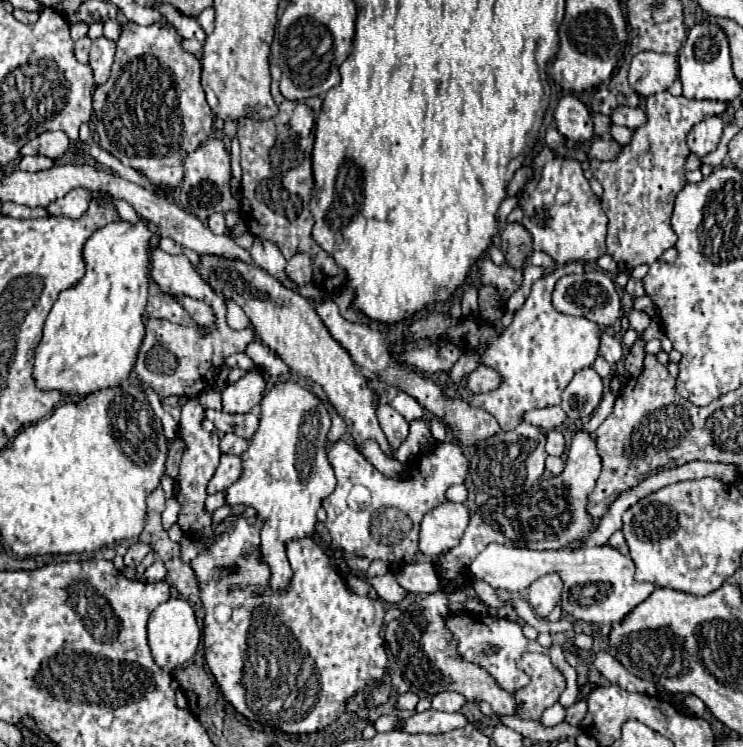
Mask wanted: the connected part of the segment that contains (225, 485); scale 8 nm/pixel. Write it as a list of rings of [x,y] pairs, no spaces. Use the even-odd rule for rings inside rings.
[[[221,455],[221,463],[217,473],[207,485],[207,493],[217,493],[217,491],[227,491],[243,473],[243,463],[241,457],[237,455]]]

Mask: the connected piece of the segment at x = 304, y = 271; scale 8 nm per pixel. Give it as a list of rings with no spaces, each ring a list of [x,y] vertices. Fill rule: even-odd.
[[[297,253],[287,261],[285,273],[291,281],[295,281],[297,285],[305,285],[313,279],[313,269],[311,269],[311,259],[307,253]]]

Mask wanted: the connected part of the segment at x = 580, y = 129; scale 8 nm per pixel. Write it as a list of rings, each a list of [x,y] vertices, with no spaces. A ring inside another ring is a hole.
[[[573,95],[559,99],[555,109],[555,125],[565,139],[589,141],[593,139],[593,123],[587,107]]]

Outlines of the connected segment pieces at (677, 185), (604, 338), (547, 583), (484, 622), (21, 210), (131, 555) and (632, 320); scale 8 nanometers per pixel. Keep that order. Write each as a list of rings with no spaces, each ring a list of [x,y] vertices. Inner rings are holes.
[[[669,91],[645,97],[647,121],[631,131],[631,141],[621,147],[615,159],[591,159],[591,171],[603,185],[601,205],[609,217],[607,255],[617,263],[617,273],[631,273],[637,265],[655,263],[663,251],[677,241],[671,229],[671,211],[677,193],[685,187],[685,163],[691,155],[687,147],[689,131],[703,119],[721,115],[727,103],[721,101],[687,101],[683,95],[673,97]]]
[[[601,333],[601,347],[599,347],[599,355],[605,357],[611,365],[617,363],[623,355],[621,351],[621,341],[615,337],[615,335],[609,335],[609,333]]]
[[[549,573],[529,587],[529,603],[539,617],[547,617],[561,599],[563,581],[559,573]]]
[[[461,613],[461,615],[449,615],[445,621],[445,627],[457,641],[457,655],[467,663],[473,663],[485,669],[499,683],[501,689],[511,691],[511,693],[515,693],[521,685],[529,683],[529,677],[515,667],[515,661],[521,657],[521,653],[525,651],[545,653],[545,647],[541,647],[537,641],[527,639],[523,635],[523,629],[515,621],[509,621],[509,619],[497,619],[497,617],[479,615],[479,613]],[[485,645],[497,645],[499,651],[495,655],[483,655],[481,651]]]
[[[5,203],[1,207],[1,213],[13,219],[31,219],[31,217],[47,217],[47,209],[43,207],[25,207],[25,205],[15,205],[15,203]]]
[[[133,543],[129,549],[127,549],[127,553],[125,553],[125,565],[127,567],[137,567],[143,559],[145,559],[145,555],[151,551],[151,545],[149,543]]]
[[[631,309],[631,311],[627,313],[627,319],[629,319],[629,327],[635,329],[637,333],[643,333],[643,331],[649,327],[649,323],[651,323],[651,319],[647,317],[647,313],[635,311],[635,309]]]

